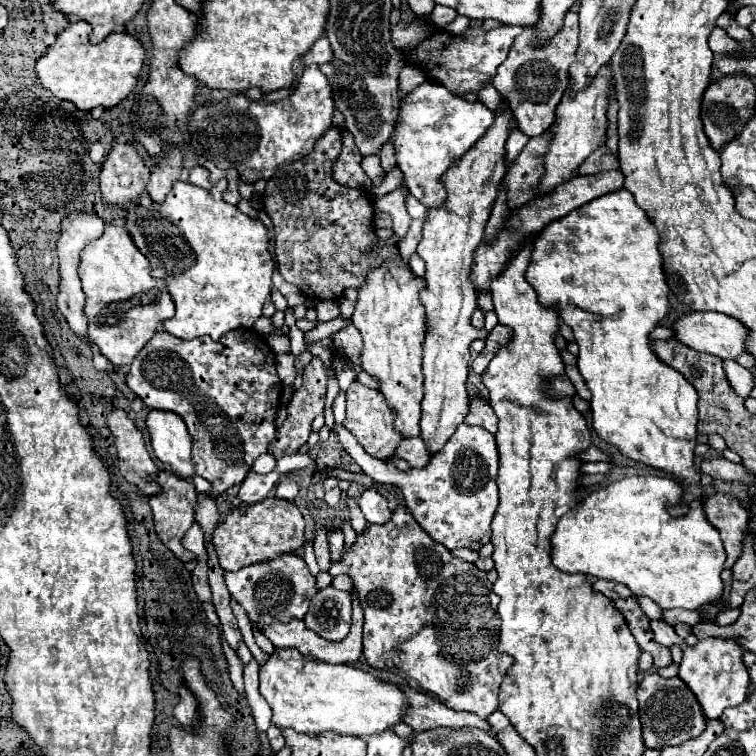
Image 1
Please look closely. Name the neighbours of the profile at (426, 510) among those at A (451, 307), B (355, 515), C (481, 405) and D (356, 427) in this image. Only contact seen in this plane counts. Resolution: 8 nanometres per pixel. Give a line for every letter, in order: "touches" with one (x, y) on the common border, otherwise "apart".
A: touches (449, 438)
B: apart
C: touches (479, 426)
D: touches (360, 445)

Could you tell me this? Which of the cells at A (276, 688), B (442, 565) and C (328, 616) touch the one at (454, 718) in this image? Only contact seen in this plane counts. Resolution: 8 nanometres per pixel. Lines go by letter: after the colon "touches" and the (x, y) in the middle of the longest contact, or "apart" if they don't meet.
A: touches (407, 701)
B: touches (444, 703)
C: apart

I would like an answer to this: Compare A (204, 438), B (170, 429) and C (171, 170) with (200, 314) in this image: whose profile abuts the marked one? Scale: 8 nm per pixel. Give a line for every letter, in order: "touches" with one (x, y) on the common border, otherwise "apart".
A: touches (205, 335)
B: apart
C: touches (166, 195)

